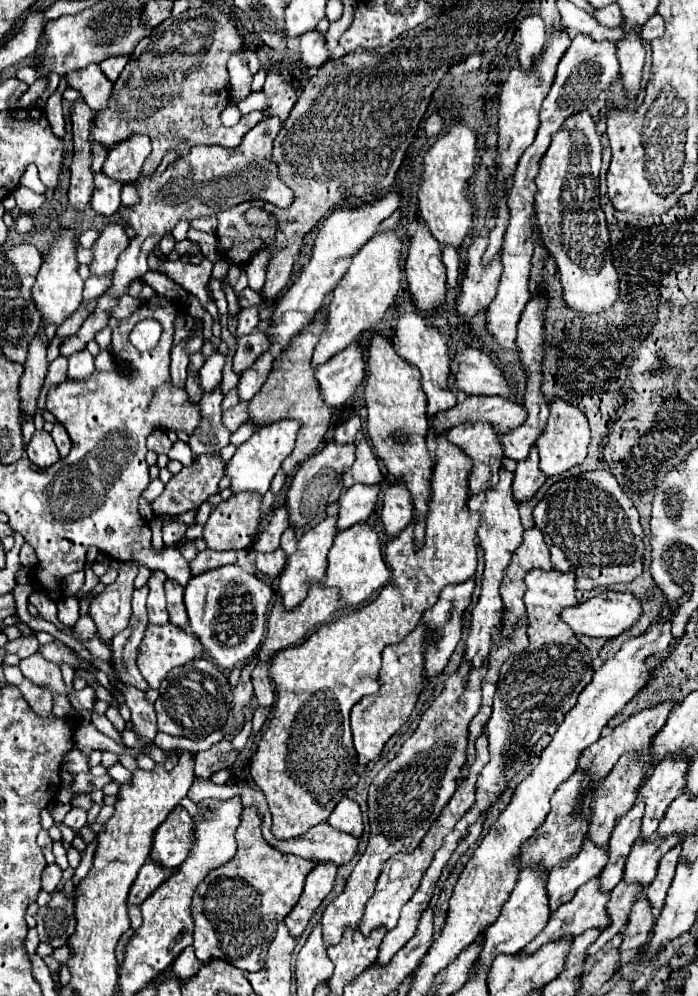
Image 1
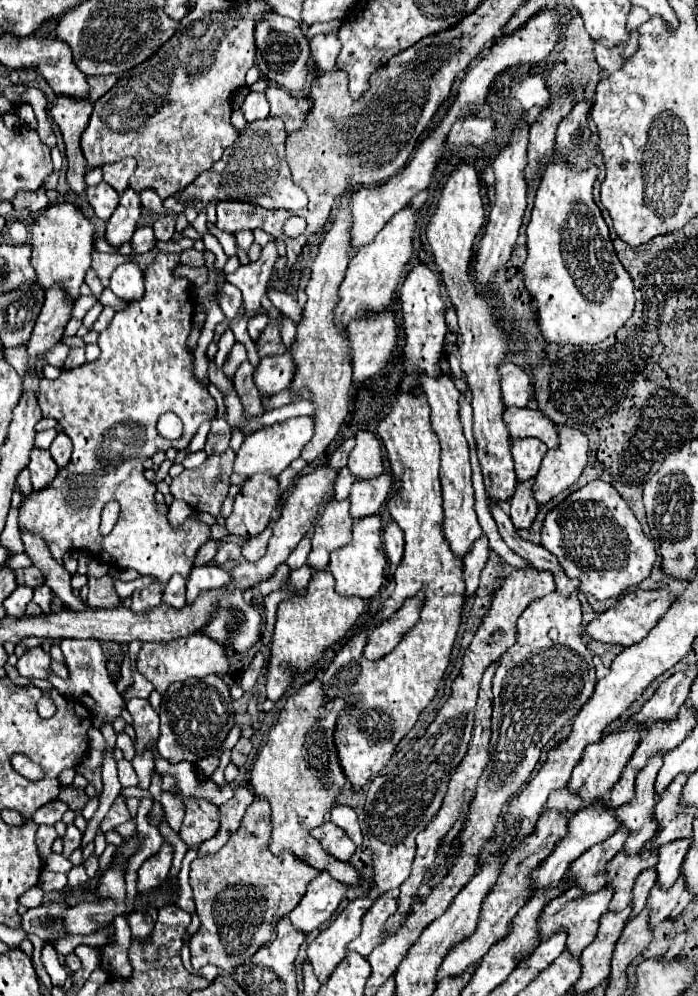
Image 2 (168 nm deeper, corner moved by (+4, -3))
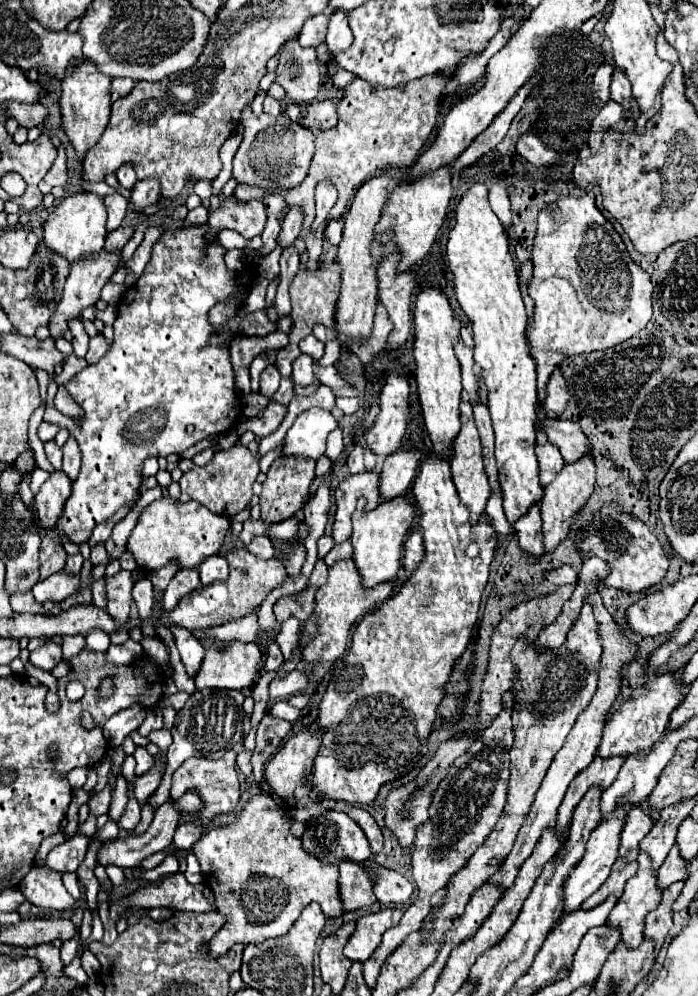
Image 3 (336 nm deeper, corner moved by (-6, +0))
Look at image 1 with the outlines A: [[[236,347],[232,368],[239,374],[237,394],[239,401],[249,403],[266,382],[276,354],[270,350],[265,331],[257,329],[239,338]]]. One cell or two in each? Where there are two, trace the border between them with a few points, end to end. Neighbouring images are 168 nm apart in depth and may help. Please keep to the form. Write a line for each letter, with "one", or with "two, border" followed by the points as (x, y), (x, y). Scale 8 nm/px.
A: two, border (269, 350), (259, 355), (239, 375)

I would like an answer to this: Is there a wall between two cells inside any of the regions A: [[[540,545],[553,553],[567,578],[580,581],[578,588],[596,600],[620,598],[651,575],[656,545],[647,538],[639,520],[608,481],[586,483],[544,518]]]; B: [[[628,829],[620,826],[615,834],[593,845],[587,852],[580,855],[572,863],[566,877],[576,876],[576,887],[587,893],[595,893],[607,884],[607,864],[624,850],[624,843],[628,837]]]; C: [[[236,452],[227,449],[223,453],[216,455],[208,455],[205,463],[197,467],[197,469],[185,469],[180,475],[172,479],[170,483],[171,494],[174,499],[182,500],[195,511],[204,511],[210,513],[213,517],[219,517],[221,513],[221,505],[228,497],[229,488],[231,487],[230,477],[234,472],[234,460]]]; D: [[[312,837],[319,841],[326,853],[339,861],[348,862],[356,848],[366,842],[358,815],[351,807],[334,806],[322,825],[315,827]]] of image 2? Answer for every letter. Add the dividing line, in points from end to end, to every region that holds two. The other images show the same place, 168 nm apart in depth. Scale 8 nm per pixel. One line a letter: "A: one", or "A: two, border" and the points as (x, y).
A: one
B: one
C: one
D: two, border (327, 818), (334, 822), (356, 847)

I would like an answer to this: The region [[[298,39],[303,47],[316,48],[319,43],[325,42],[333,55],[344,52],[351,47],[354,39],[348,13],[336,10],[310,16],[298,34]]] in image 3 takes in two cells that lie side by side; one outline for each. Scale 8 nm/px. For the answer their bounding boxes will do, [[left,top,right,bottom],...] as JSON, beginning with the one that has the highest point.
[[325,10,353,55],[298,12,329,47]]

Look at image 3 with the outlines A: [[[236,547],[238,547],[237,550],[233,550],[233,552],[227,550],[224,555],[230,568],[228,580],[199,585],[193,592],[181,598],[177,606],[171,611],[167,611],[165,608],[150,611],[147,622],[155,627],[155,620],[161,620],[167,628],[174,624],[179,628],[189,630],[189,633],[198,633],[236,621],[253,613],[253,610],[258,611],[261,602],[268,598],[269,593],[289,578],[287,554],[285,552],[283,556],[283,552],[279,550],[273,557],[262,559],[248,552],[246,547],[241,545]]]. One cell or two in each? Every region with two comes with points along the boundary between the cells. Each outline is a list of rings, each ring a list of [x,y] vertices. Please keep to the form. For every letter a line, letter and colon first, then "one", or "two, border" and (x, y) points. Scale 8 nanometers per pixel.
A: one

